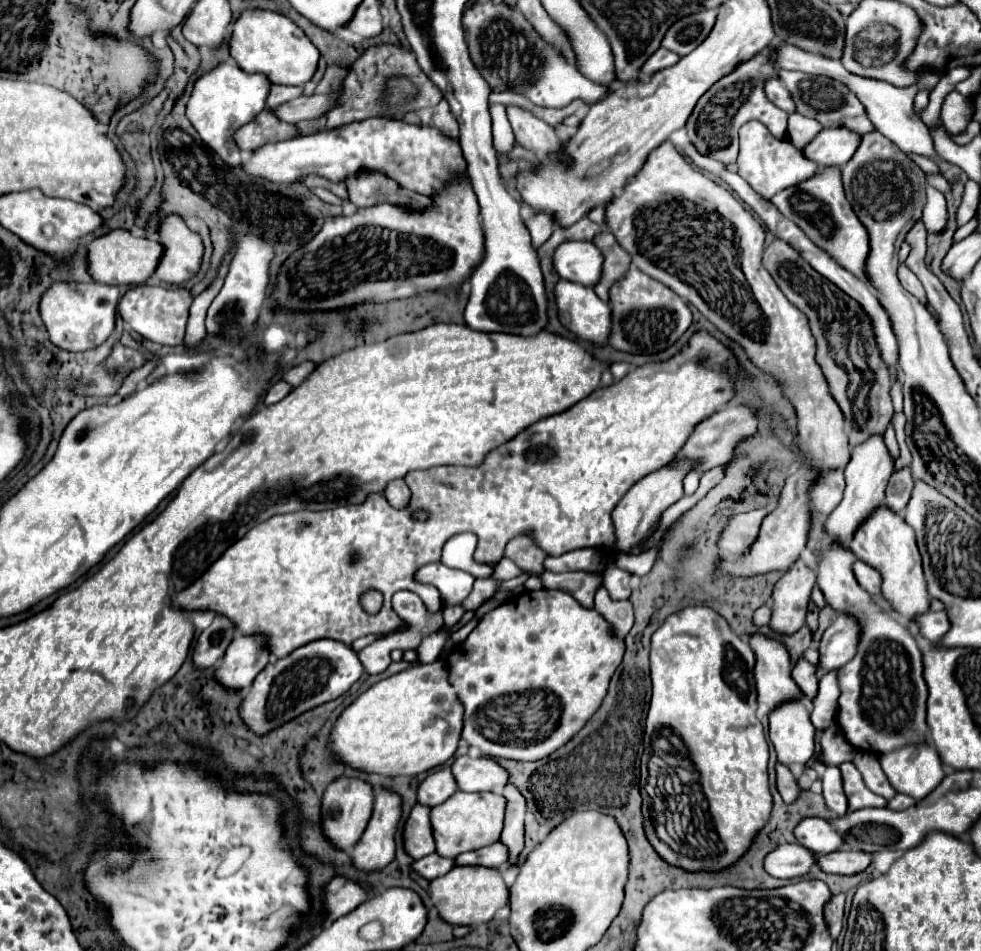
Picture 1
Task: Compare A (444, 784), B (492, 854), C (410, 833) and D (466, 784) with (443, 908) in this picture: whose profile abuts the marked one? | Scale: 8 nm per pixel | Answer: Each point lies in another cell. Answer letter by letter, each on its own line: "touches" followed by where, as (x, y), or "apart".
A: apart
B: touches (477, 865)
C: apart
D: apart

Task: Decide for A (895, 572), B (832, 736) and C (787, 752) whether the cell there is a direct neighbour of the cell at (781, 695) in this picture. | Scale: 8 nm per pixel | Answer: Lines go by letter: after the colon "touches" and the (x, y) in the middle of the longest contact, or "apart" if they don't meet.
A: apart
B: apart
C: touches (780, 705)

